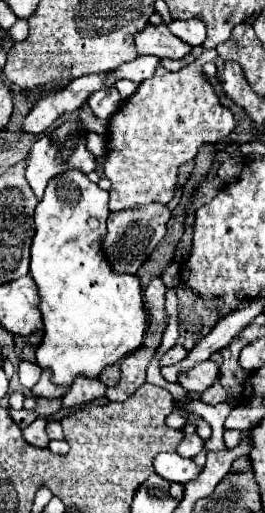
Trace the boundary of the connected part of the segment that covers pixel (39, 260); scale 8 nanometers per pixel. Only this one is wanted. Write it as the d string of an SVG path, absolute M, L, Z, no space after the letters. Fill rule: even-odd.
M68 171L66 175L60 175L58 179L50 181L50 187L46 187L46 195L44 199L36 205L36 213L34 213L34 225L36 225L36 233L32 239L32 259L30 259L30 275L36 283L38 295L40 295L40 311L44 317L44 339L36 349L36 365L40 369L50 369L52 371L52 383L58 387L72 387L76 377L88 377L88 379L98 379L98 375L102 373L104 367L114 365L116 361L120 361L124 355L128 355L130 351L136 351L142 341L144 341L144 331L146 331L146 323L148 323L148 313L144 307L144 297L142 297L142 281L136 275L128 275L128 273L118 273L112 269L112 265L106 259L106 253L102 251L102 239L106 237L106 219L108 219L110 211L108 211L108 191L100 189L96 183L92 183L86 175L80 175L80 171Z

